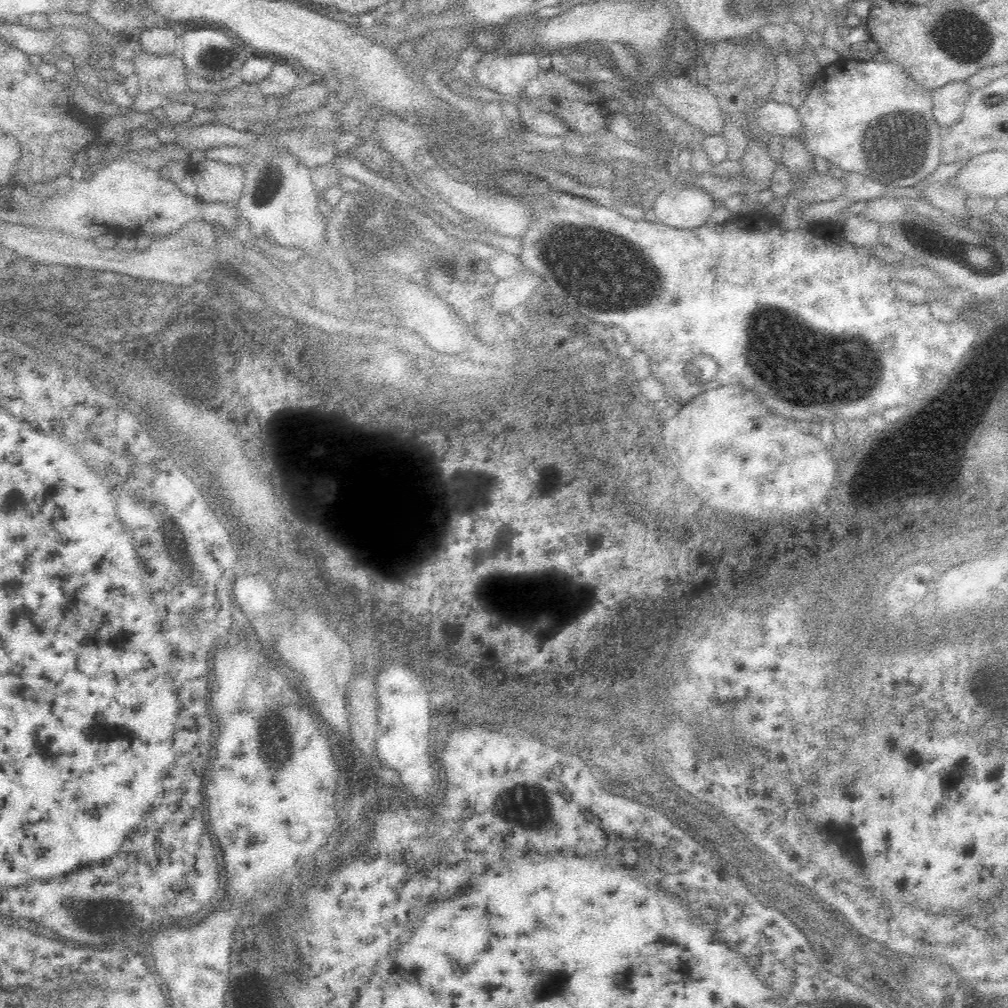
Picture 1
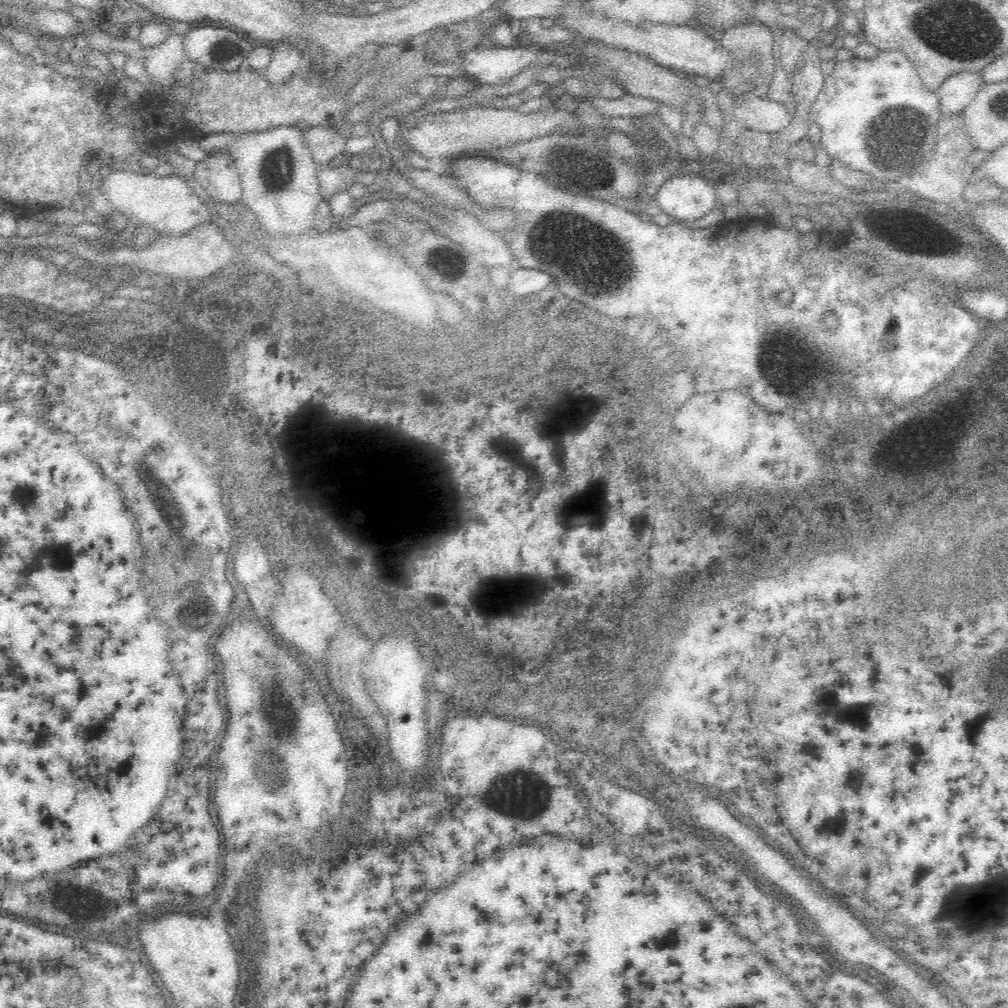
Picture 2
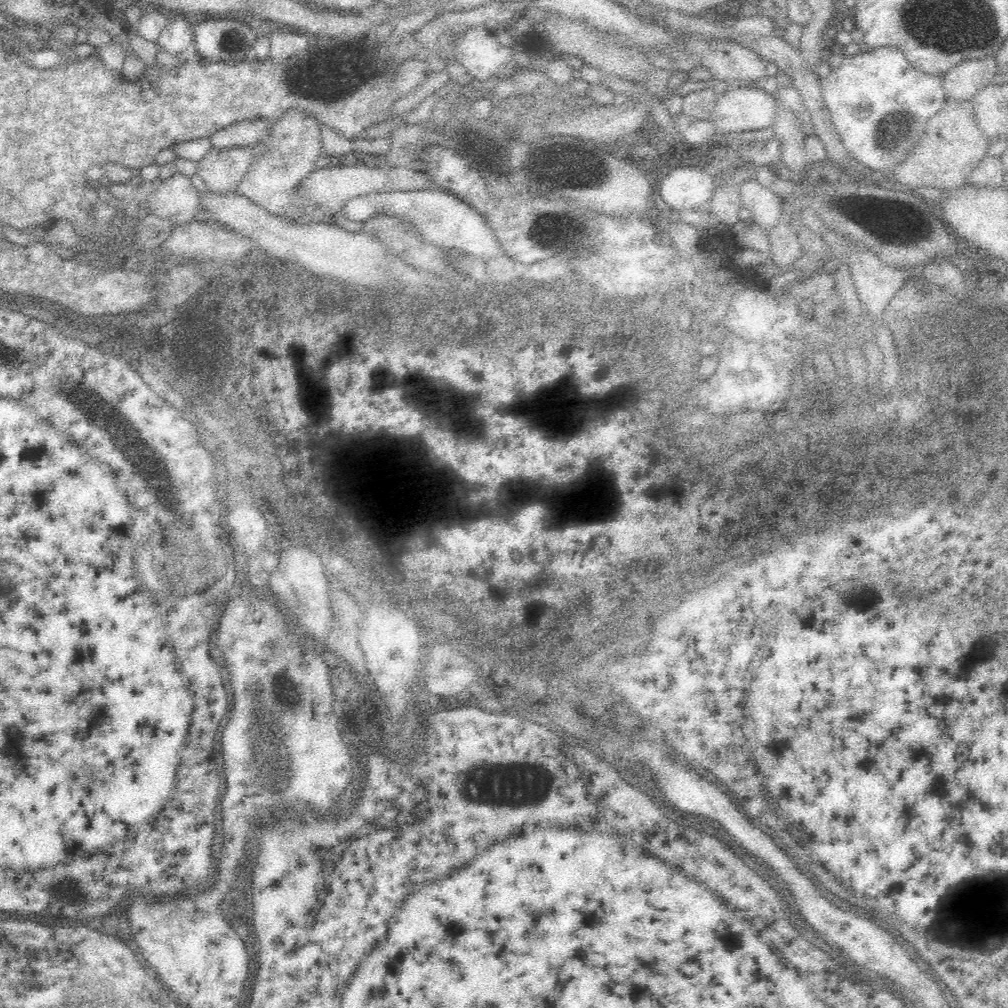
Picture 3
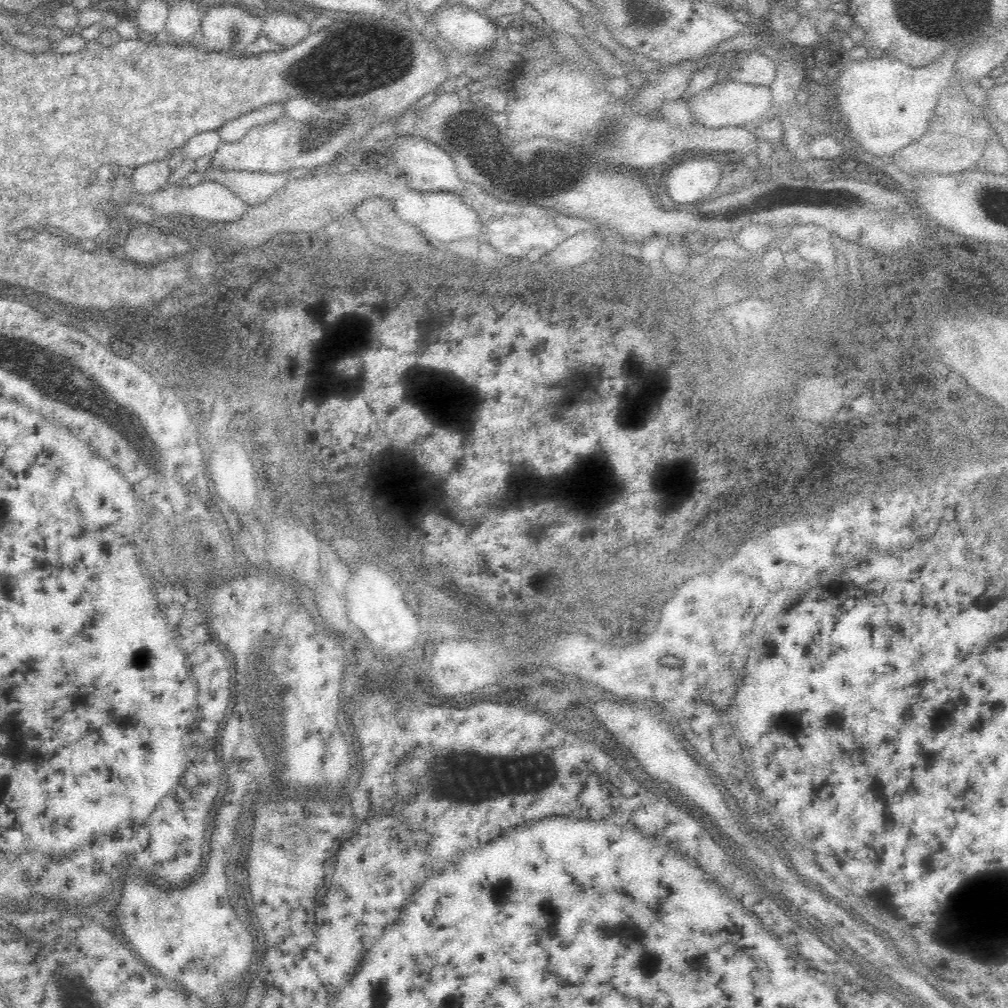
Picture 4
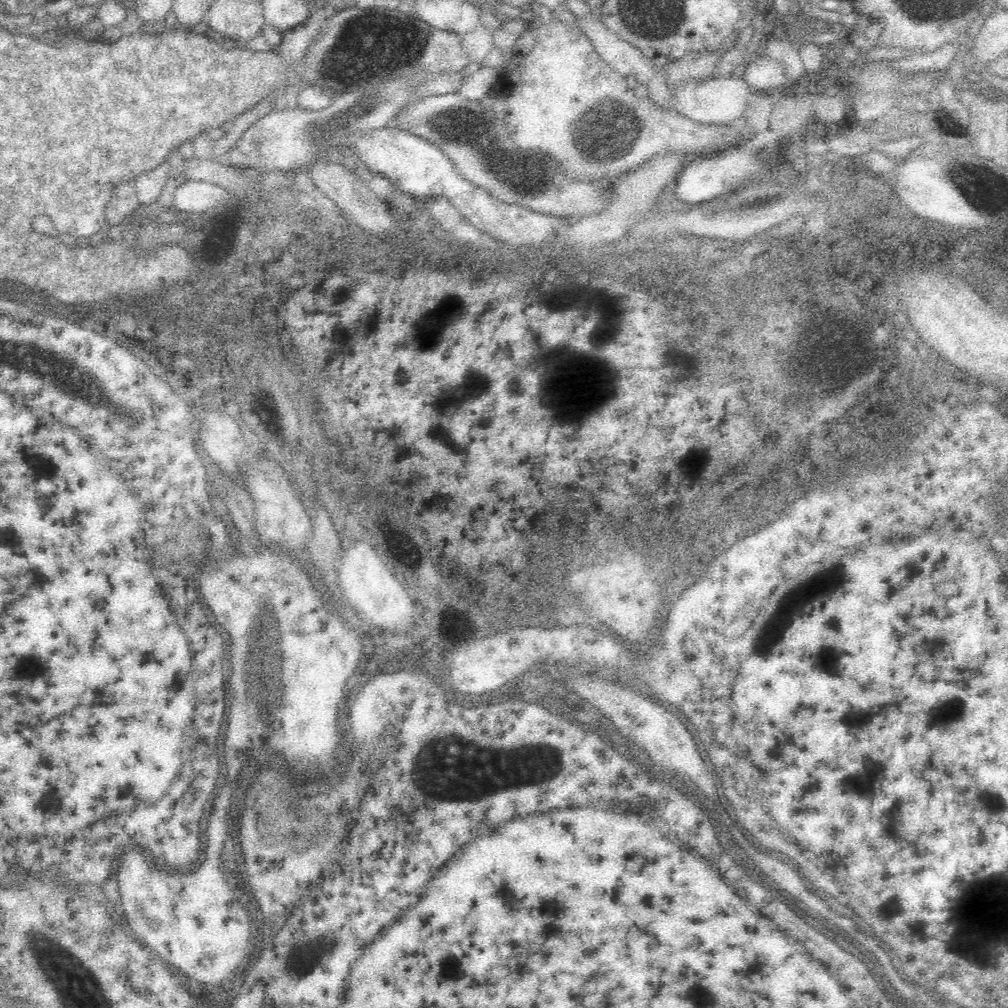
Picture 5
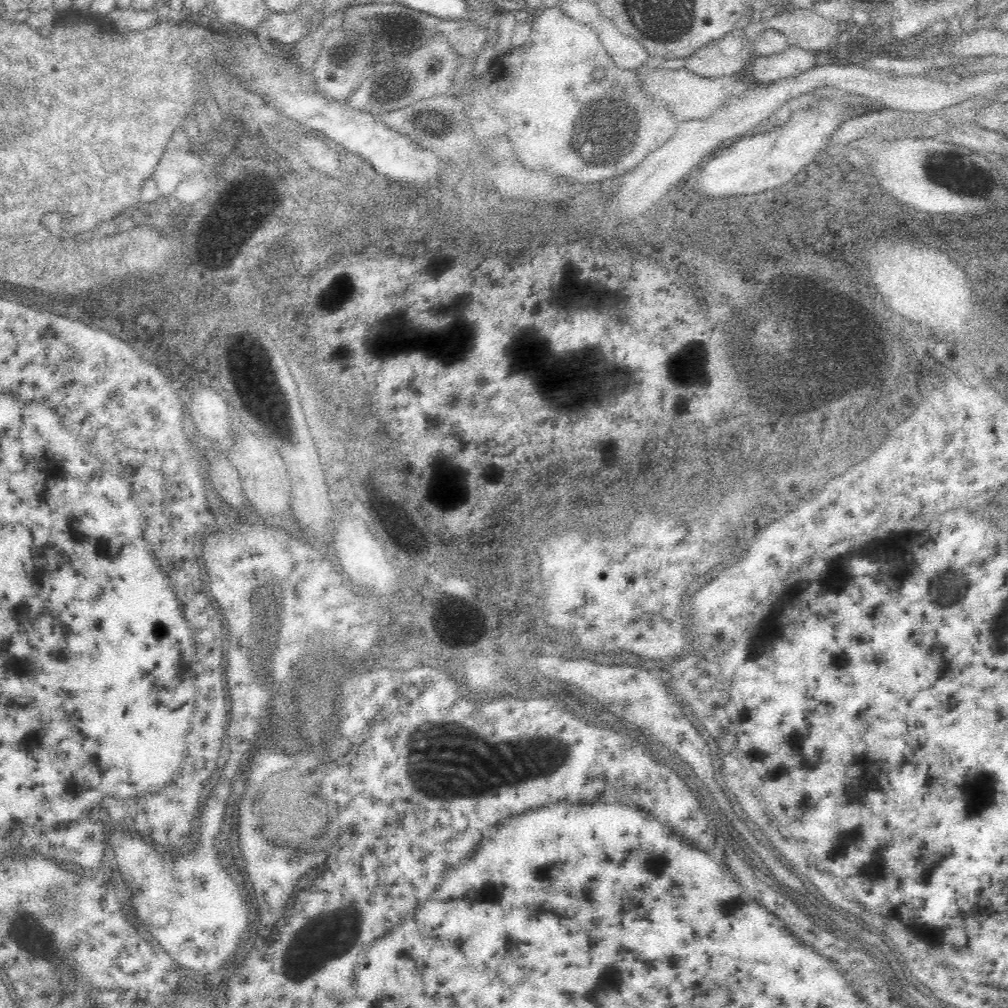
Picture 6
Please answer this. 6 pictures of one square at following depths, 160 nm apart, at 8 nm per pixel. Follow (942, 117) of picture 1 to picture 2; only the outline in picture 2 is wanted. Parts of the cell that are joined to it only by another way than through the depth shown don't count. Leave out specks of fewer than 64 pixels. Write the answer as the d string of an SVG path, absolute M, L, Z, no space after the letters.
M956 72L940 88L940 110L942 114L956 114L970 104L970 98L982 86L982 72Z

